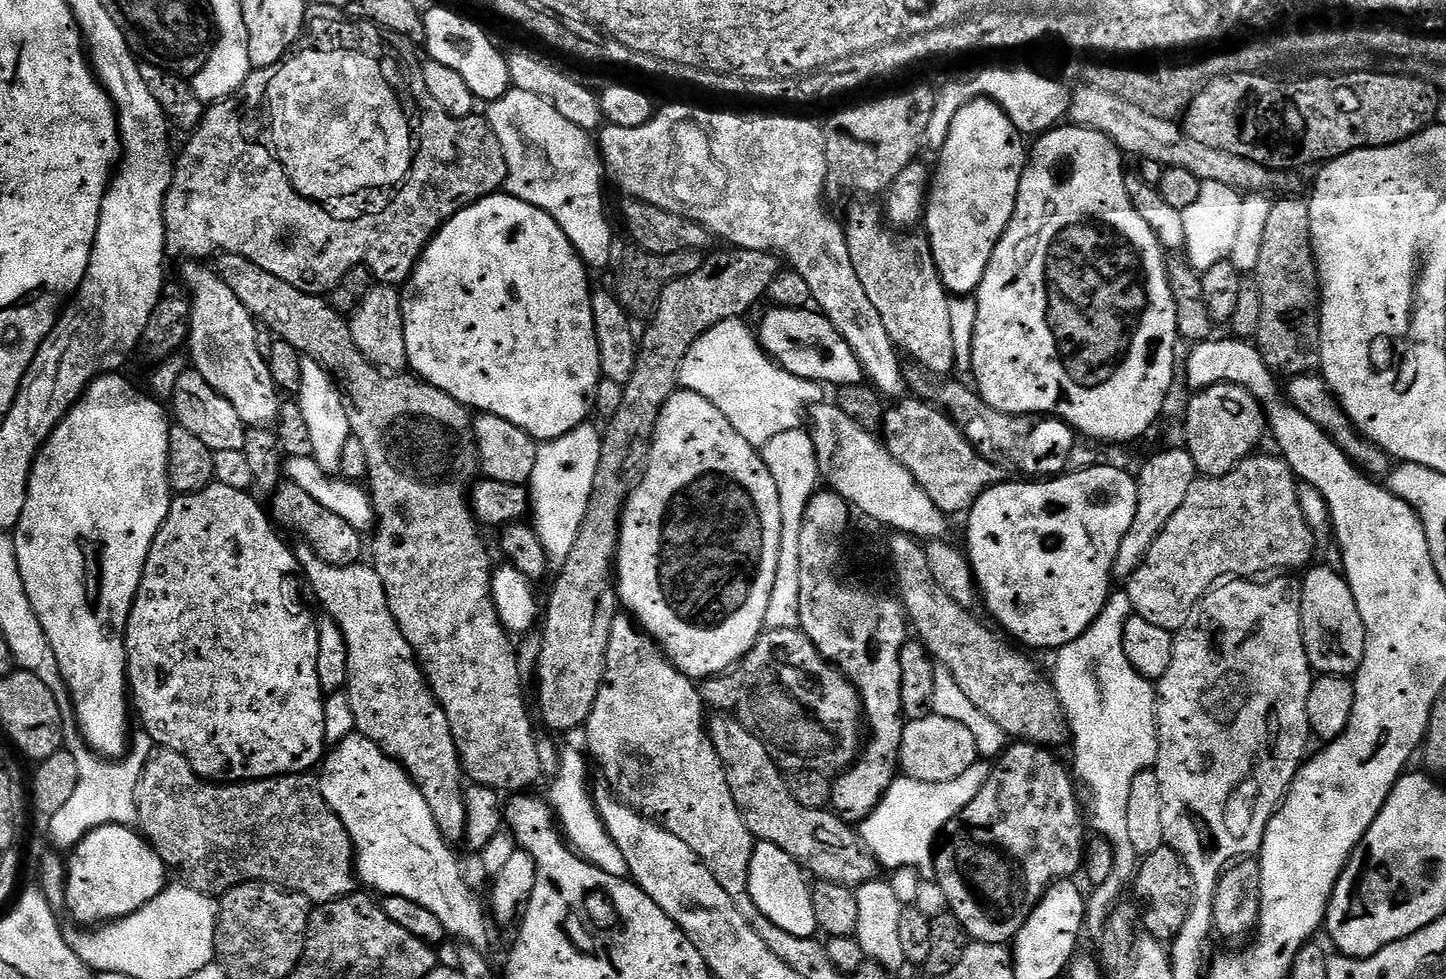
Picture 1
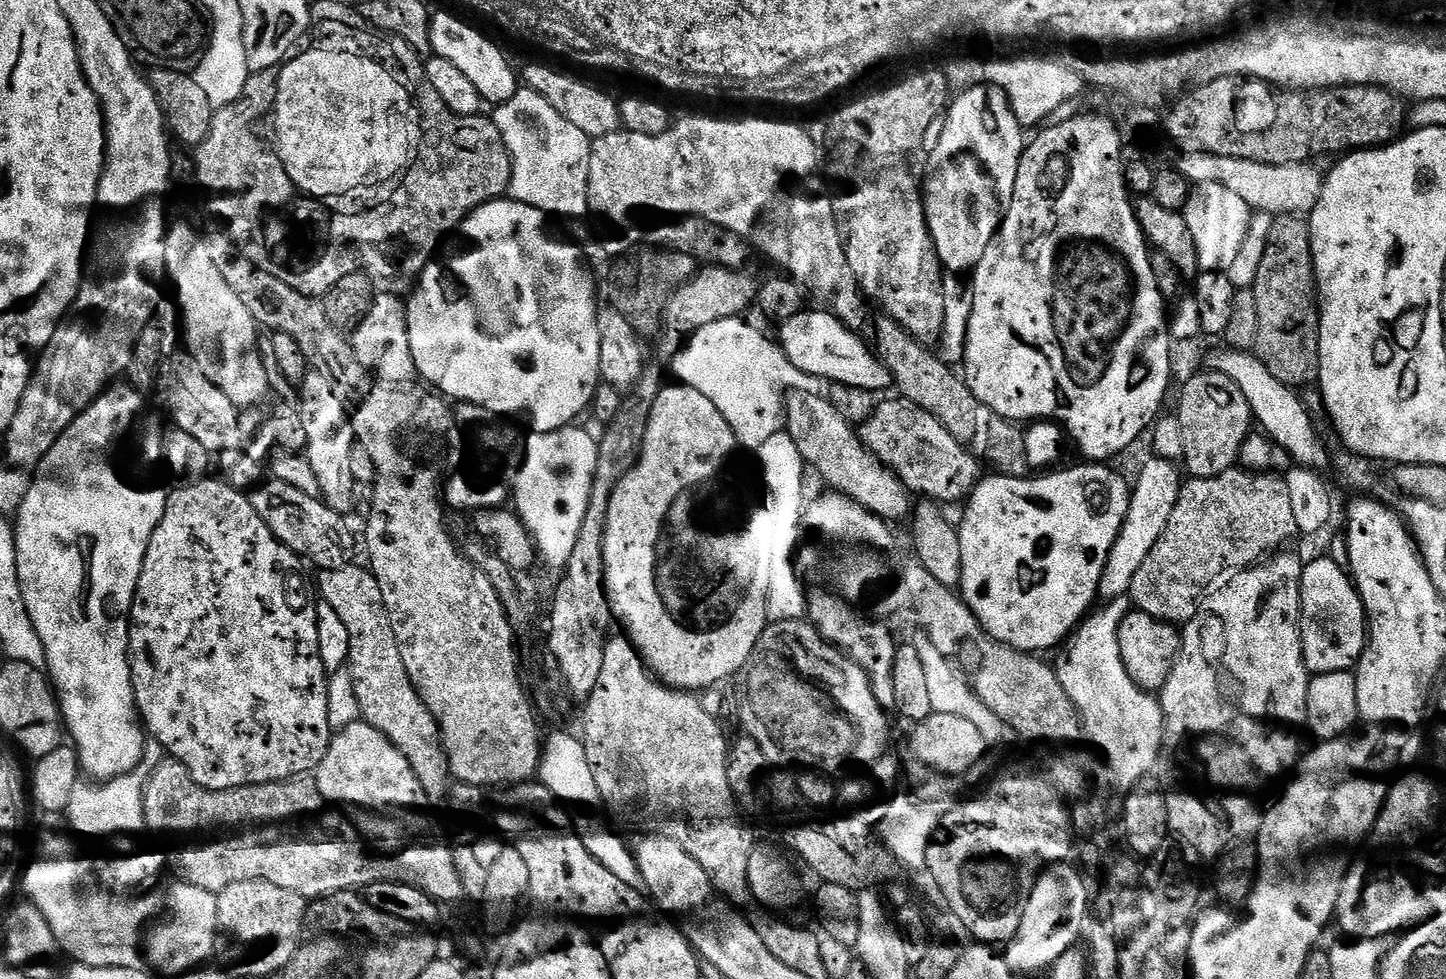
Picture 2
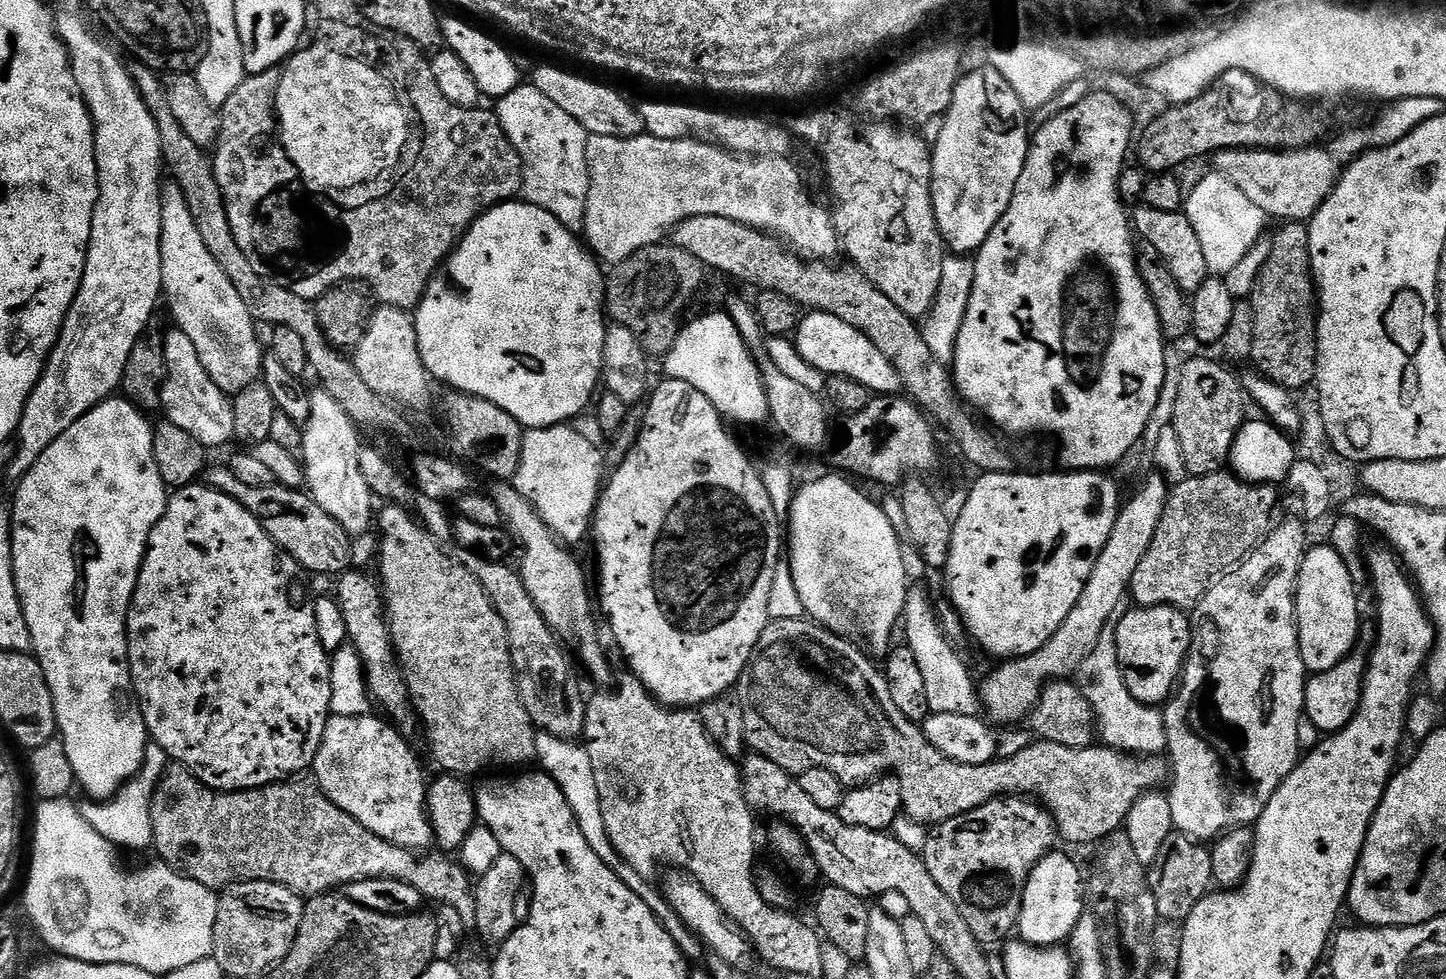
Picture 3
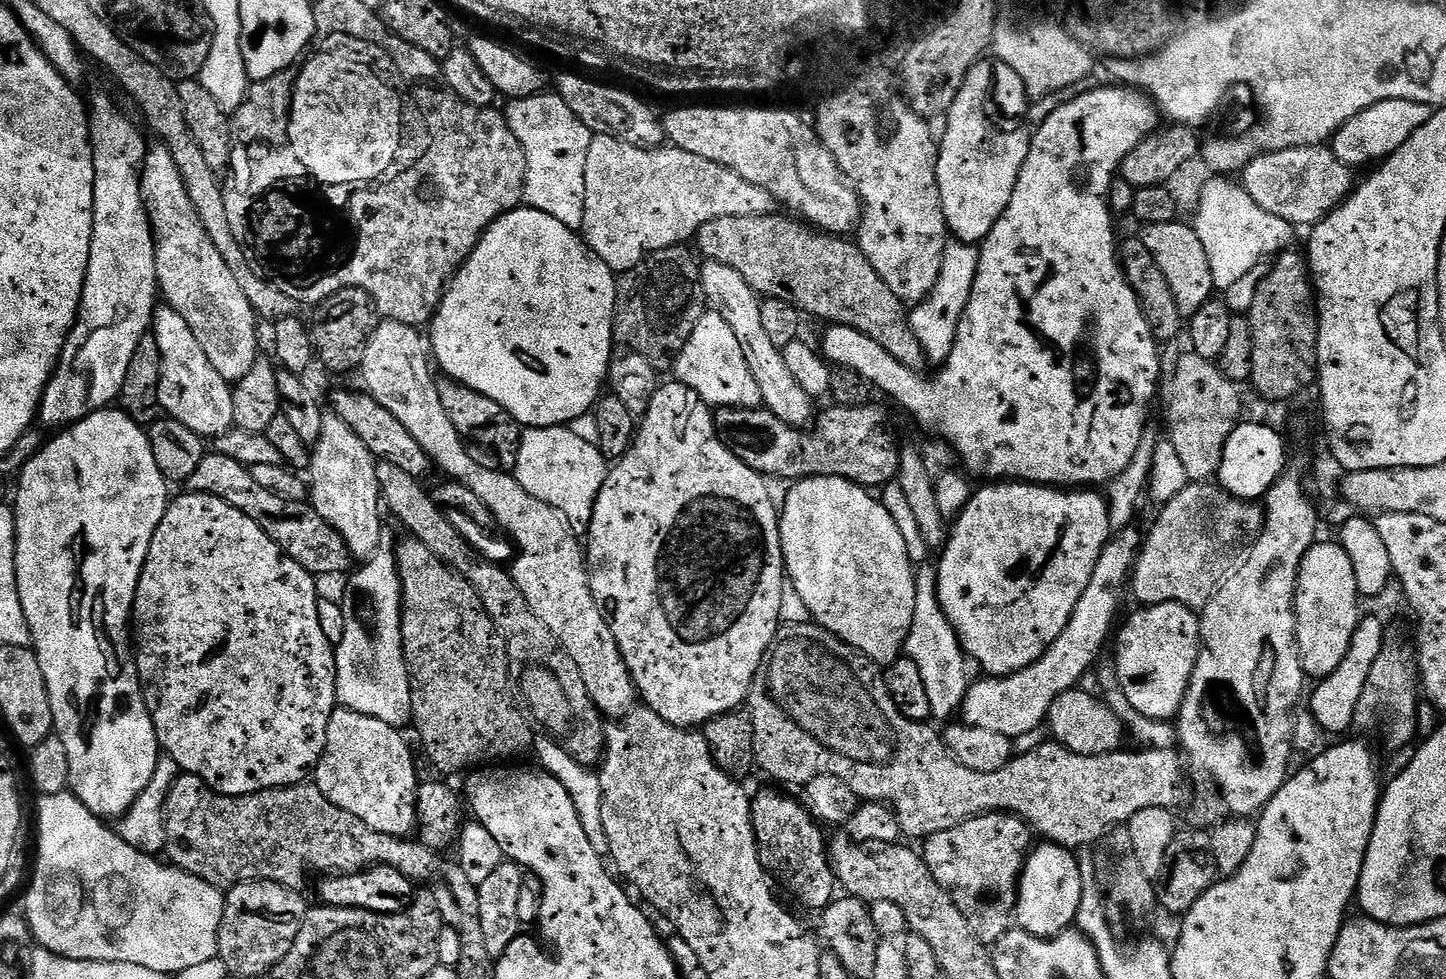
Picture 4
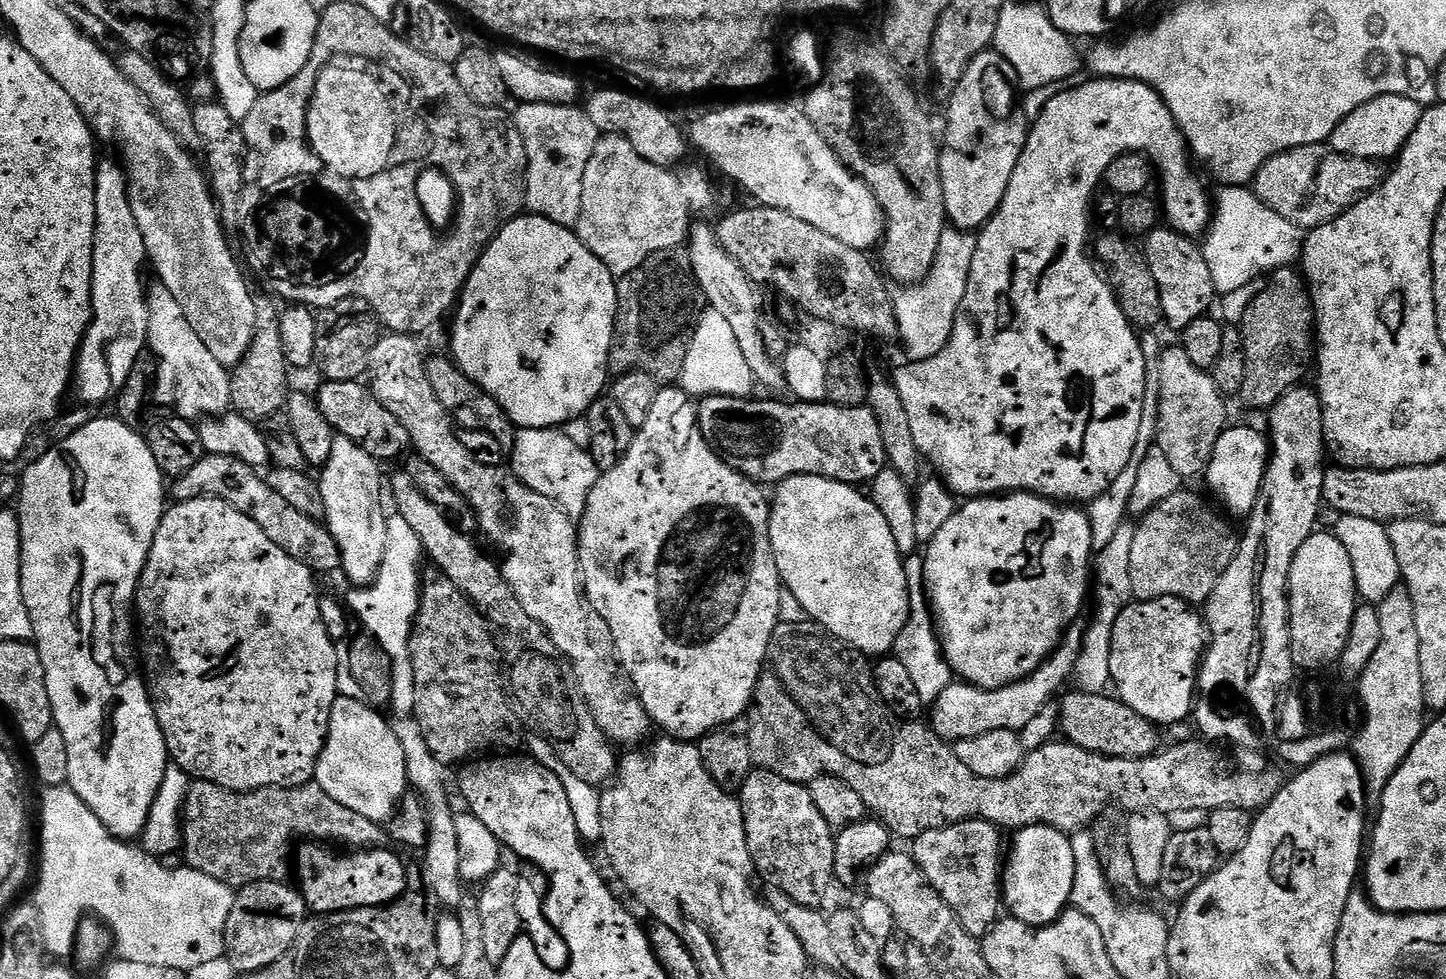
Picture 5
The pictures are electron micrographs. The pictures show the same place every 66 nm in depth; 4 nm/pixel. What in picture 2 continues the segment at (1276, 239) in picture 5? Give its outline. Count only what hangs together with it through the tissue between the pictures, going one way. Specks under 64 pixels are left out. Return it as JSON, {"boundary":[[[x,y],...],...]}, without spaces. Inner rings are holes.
{"boundary":[[[1202,184],[1193,191],[1182,213],[1186,218],[1186,226],[1190,226],[1190,234],[1194,234],[1194,244],[1198,246],[1198,260],[1200,267],[1206,272],[1222,272],[1230,266],[1234,266],[1234,258],[1238,258],[1238,252],[1242,250],[1242,244],[1246,242],[1250,224],[1254,215],[1253,209],[1248,207],[1238,194],[1226,190],[1226,186],[1217,184]]]}

